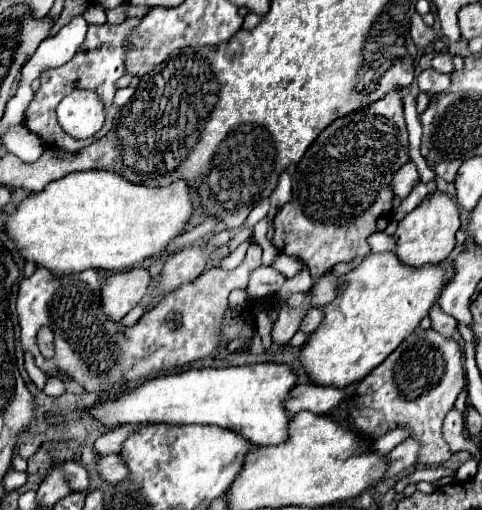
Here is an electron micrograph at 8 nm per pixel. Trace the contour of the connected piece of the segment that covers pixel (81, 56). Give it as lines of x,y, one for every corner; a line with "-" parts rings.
125,19
121,25
91,25
89,27
89,33
87,33
87,39
85,43
81,45
81,49
75,53
75,57
57,67
57,69
49,69
45,71
41,77
39,77
39,89
35,91
27,111
25,111
25,125
37,133
39,137
43,137
43,141
49,145
49,147
61,147
61,149
67,149
67,151
79,151
87,145
91,145
95,141
95,137
89,137
89,139
73,139
73,137
67,137
67,133
63,133
61,125
57,123
57,115
55,115
55,109
59,105
59,101
73,89
89,89
89,91
95,91
99,95
99,99
103,101
105,105
105,111
107,111
107,117
105,117
105,125
103,129
97,133
99,137
103,137
111,127
113,127
113,119
119,111
119,107
113,105
113,97
115,97
115,81
119,77
125,75
125,67
123,67
123,57
127,53
127,45
125,45
125,39
127,35
131,33
131,29
139,23
139,19

